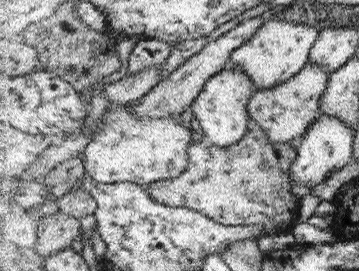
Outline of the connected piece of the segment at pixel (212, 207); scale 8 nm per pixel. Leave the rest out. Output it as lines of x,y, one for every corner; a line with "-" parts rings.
253,125
245,139
236,145
222,147
205,139
194,144
191,150
191,166
187,172
180,177
153,183
150,194
162,205
194,209
222,225
262,226
264,228
262,236
279,232
284,234
292,225
292,221
298,217
298,203
290,195
291,170
297,157
296,146
295,141
273,144
267,133
258,125

